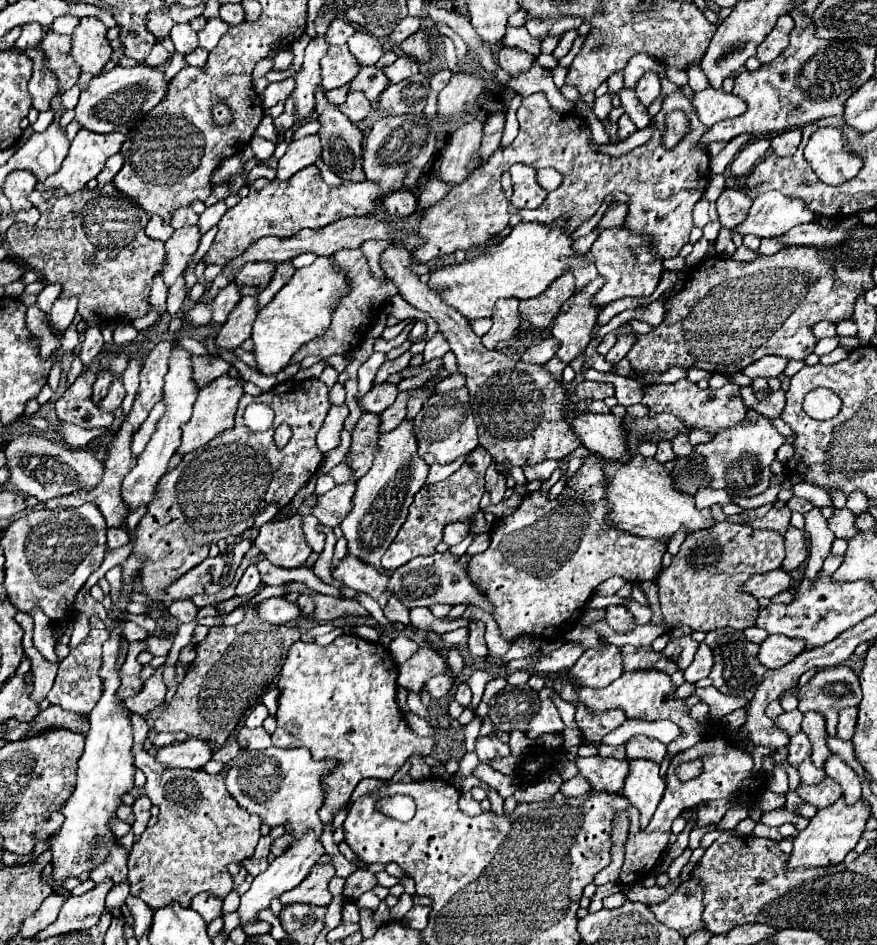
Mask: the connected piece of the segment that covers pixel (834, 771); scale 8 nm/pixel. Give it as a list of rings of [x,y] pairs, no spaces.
[[[832,754],[826,760],[824,772],[826,772],[826,776],[834,778],[844,788],[844,798],[846,798],[846,802],[850,802],[850,806],[860,800],[860,778],[840,756]]]

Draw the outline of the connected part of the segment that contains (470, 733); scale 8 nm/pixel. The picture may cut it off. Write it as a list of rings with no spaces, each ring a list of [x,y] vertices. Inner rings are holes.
[[[475,715],[474,719],[463,726],[463,729],[458,734],[459,738],[464,741],[465,749],[467,752],[473,752],[475,750],[476,738],[479,736],[479,730],[482,724],[482,718]]]

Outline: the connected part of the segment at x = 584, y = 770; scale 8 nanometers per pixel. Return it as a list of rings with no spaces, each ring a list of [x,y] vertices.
[[[592,756],[592,758],[576,758],[580,776],[590,780],[592,790],[598,792],[620,792],[622,782],[626,780],[626,774],[630,772],[630,762],[626,758],[604,758],[604,756]]]

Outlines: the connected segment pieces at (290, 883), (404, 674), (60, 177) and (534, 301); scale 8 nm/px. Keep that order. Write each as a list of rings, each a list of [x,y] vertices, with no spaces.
[[[308,830],[306,836],[302,838],[296,838],[286,850],[284,854],[280,854],[278,858],[274,858],[274,862],[268,866],[266,872],[258,874],[254,878],[254,882],[250,884],[250,890],[240,898],[240,908],[238,908],[238,914],[240,914],[240,920],[242,922],[250,922],[250,920],[256,920],[256,914],[262,910],[262,908],[270,908],[270,900],[280,896],[282,892],[286,890],[292,890],[296,888],[312,870],[312,866],[318,862],[318,858],[324,854],[324,848],[322,848],[322,842],[314,836],[314,830]]]
[[[422,644],[418,652],[400,666],[398,686],[418,694],[428,678],[442,674],[446,670],[448,670],[446,660],[430,644]]]
[[[80,130],[80,132],[76,134],[72,146],[70,146],[70,152],[68,152],[66,160],[62,162],[62,168],[60,168],[56,174],[52,174],[50,178],[46,178],[44,182],[38,182],[38,184],[36,184],[36,190],[42,190],[42,192],[44,192],[44,190],[50,190],[50,188],[62,188],[62,190],[66,190],[68,194],[72,194],[72,192],[76,192],[76,190],[82,190],[82,188],[88,184],[88,180],[96,178],[96,176],[102,172],[106,160],[120,150],[124,138],[126,138],[126,136],[120,134],[120,132],[96,134],[96,132],[90,132],[90,130]]]
[[[568,272],[562,278],[554,280],[538,298],[528,298],[526,302],[520,302],[520,318],[524,320],[524,324],[530,324],[534,328],[548,328],[556,318],[560,306],[574,292],[574,274]]]

